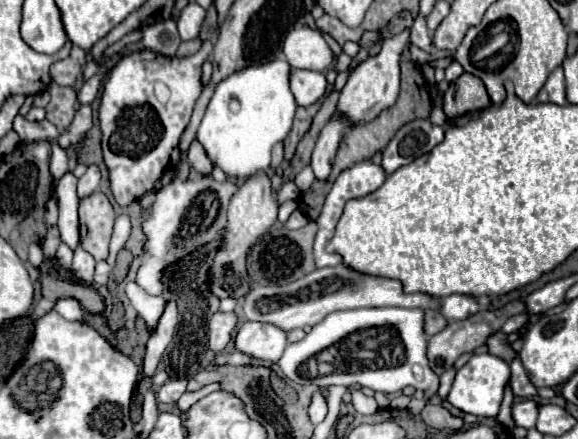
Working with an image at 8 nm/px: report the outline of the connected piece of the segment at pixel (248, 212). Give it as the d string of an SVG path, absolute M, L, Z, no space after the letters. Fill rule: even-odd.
M265 172L251 176L239 192L231 198L229 204L229 220L223 230L221 246L217 248L213 262L209 266L209 290L219 298L243 298L249 292L249 272L247 272L247 252L251 246L277 222L277 200L271 194L271 182Z

